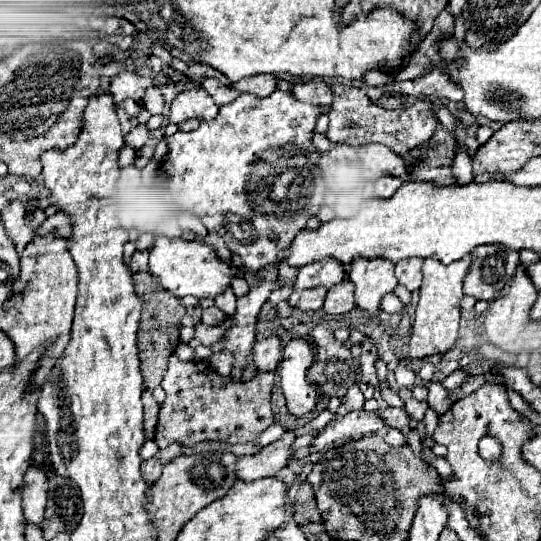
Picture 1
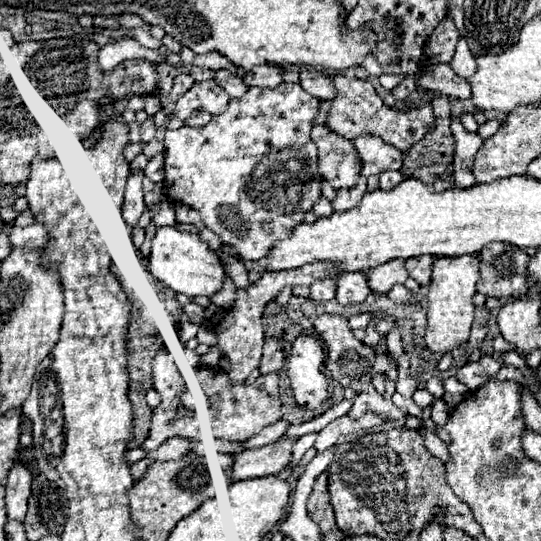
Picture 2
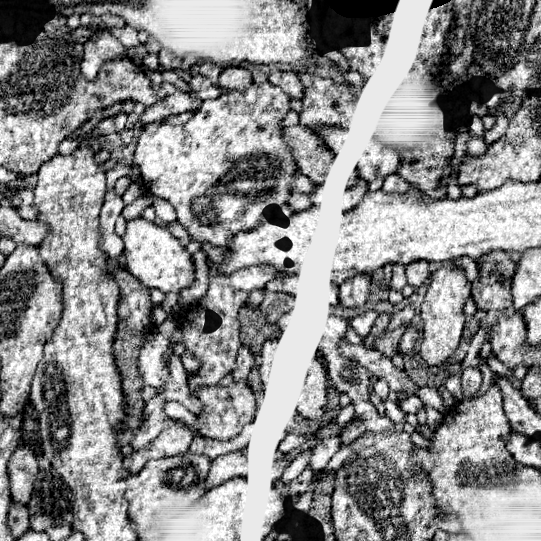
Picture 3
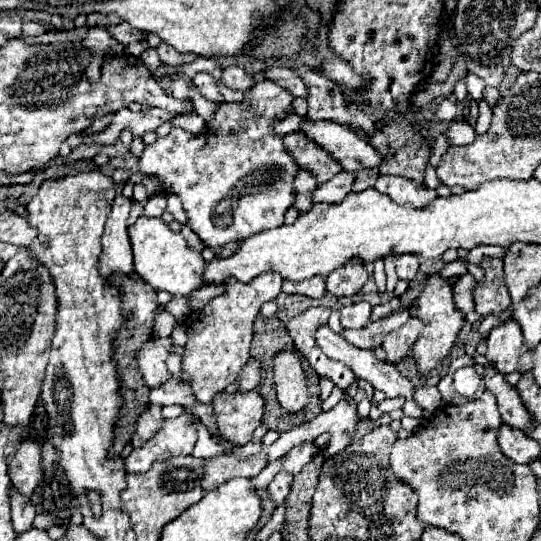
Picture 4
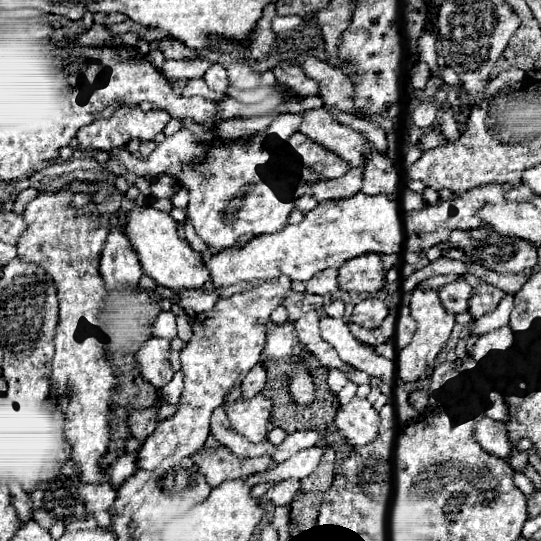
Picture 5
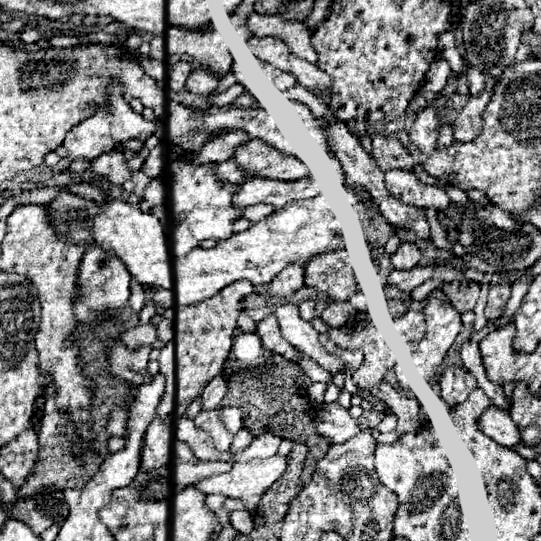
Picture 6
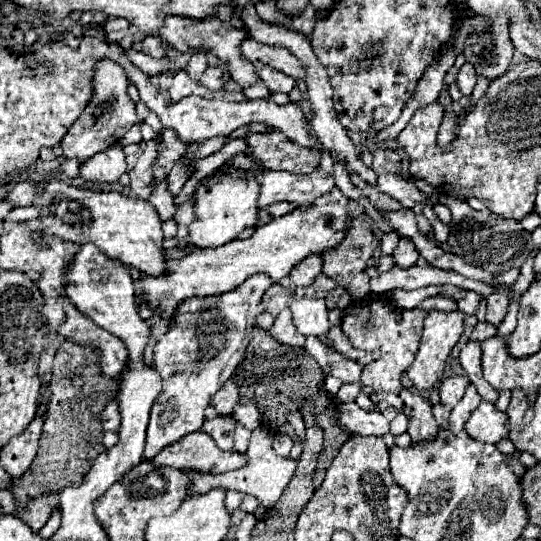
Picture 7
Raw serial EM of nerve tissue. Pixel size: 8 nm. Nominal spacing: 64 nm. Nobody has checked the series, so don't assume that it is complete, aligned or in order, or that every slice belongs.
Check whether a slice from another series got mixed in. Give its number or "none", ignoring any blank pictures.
none

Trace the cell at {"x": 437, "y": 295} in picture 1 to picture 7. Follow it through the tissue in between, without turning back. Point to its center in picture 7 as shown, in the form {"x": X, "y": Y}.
{"x": 442, "y": 330}

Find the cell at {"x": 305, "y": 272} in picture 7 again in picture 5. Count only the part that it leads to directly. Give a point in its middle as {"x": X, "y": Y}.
{"x": 324, "y": 284}

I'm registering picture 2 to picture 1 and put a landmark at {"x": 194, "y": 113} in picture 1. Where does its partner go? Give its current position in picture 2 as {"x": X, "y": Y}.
{"x": 206, "y": 108}

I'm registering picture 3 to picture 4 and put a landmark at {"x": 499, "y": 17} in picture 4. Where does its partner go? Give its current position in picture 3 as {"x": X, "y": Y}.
{"x": 512, "y": 21}

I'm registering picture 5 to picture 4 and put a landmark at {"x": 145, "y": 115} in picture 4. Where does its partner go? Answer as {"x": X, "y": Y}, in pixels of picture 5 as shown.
{"x": 154, "y": 115}

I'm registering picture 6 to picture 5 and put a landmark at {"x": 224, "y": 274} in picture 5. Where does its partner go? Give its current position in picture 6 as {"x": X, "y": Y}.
{"x": 185, "y": 280}

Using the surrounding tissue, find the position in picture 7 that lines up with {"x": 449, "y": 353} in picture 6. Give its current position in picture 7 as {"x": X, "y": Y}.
{"x": 451, "y": 355}

